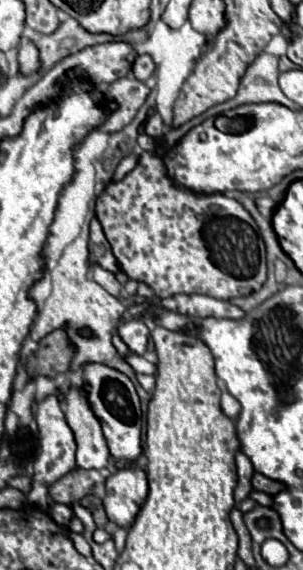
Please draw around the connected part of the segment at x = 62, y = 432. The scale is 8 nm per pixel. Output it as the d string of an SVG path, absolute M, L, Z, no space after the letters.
M49 394L35 410L35 420L39 424L39 434L41 434L41 454L35 460L35 474L33 474L33 490L29 492L27 500L31 504L45 504L49 506L49 496L47 496L47 486L59 480L63 474L75 468L75 438L71 428L65 422L63 410L59 406L59 400L55 394Z

